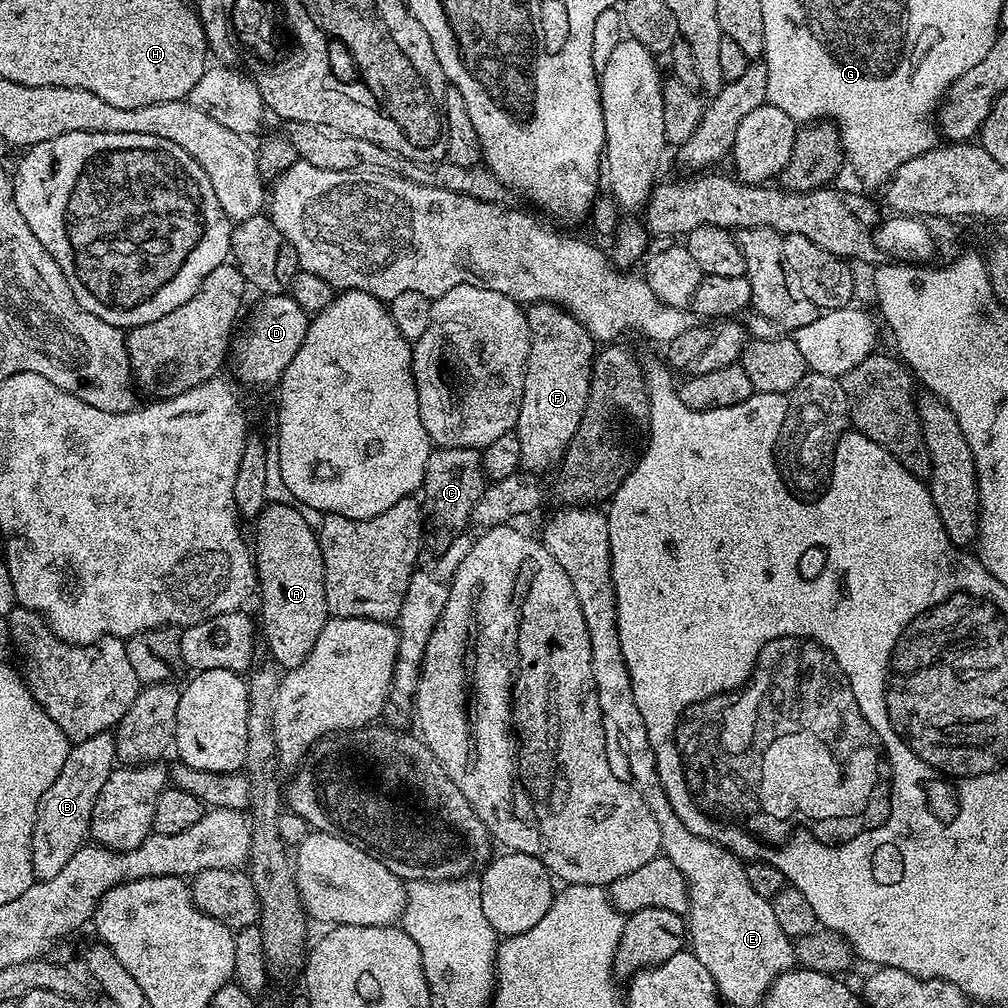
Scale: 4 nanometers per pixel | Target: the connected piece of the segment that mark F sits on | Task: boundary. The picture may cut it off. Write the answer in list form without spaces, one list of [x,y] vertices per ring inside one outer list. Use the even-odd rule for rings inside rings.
[[[530,304],[527,305],[526,315],[530,350],[524,371],[522,406],[518,410],[518,422],[514,431],[522,446],[521,469],[532,474],[541,474],[547,468],[555,469],[561,463],[568,443],[574,438],[582,422],[588,405],[588,391],[592,385],[592,361],[598,351],[598,344],[582,326],[582,322],[578,322],[578,318],[574,318],[559,304]]]

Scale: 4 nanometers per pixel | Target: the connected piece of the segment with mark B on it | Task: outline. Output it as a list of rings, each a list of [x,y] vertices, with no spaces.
[[[112,732],[94,734],[94,738],[75,741],[68,749],[66,762],[54,778],[54,786],[42,794],[32,835],[32,875],[37,881],[54,878],[73,858],[74,852],[86,844],[92,827],[94,802],[102,794],[102,786],[117,767],[116,737]]]

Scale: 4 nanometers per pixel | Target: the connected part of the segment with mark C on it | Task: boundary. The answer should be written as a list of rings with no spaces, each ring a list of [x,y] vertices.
[[[433,447],[426,462],[422,485],[422,507],[426,517],[426,532],[432,535],[436,550],[450,546],[458,533],[469,527],[472,511],[486,487],[486,473],[481,453],[474,448]]]

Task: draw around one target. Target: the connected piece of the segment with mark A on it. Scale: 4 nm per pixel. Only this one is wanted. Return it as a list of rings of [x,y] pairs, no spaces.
[[[269,503],[262,510],[262,514],[256,517],[254,521],[256,527],[256,544],[254,540],[254,563],[256,565],[256,578],[258,581],[258,600],[260,596],[260,620],[258,616],[258,628],[262,633],[262,640],[268,643],[268,648],[272,651],[271,659],[275,661],[281,669],[291,670],[302,666],[302,662],[306,662],[306,654],[310,654],[310,650],[314,650],[314,642],[318,642],[318,634],[322,634],[322,626],[326,626],[326,622],[330,618],[328,607],[326,606],[326,586],[324,585],[324,563],[322,562],[322,550],[320,549],[320,538],[317,529],[312,528],[303,518],[303,514],[299,507],[291,504],[274,504]]]

